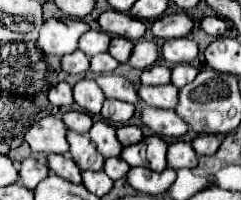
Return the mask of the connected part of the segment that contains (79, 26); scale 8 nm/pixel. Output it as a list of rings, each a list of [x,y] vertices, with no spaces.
[[[52,17],[52,19],[46,19],[42,25],[38,45],[44,53],[60,57],[60,55],[76,51],[80,35],[84,35],[88,29],[90,29],[88,23],[80,19],[72,19],[72,17],[54,19]]]

